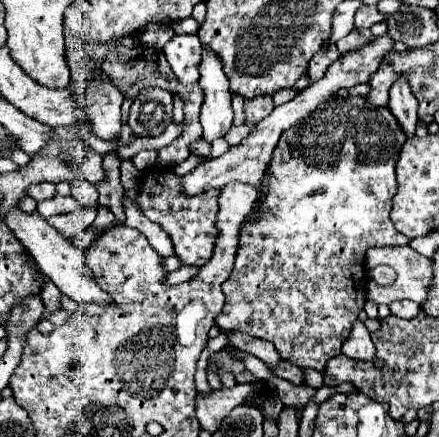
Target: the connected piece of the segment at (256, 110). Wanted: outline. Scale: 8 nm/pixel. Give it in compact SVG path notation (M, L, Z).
M262 95L262 97L254 97L254 99L246 99L244 101L244 125L254 127L258 121L262 121L264 117L268 117L274 109L274 101L270 95Z

